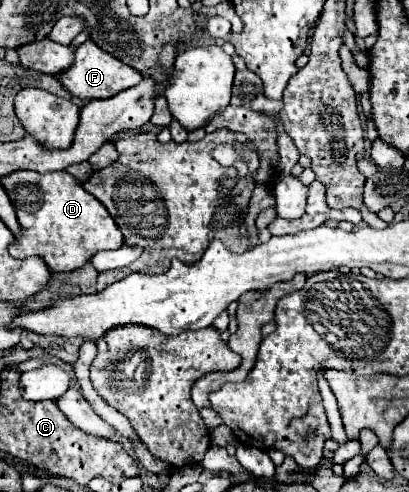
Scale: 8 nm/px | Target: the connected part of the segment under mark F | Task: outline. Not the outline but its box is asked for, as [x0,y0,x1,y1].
[58,42,144,102]

